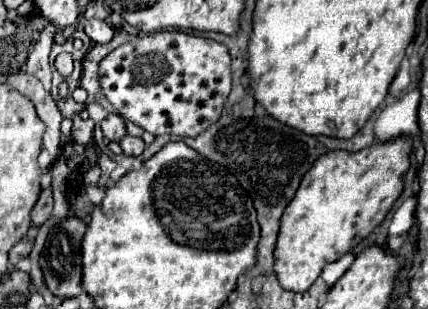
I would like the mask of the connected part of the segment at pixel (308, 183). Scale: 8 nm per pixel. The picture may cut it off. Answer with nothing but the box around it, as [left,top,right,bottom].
[274,136,410,292]

